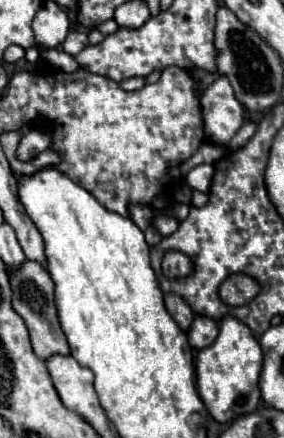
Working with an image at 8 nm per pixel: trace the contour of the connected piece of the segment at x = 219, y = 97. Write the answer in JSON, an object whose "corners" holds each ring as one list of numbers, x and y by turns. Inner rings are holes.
{"corners":[[221,75,201,93,205,135,209,141,227,145,245,121,243,105,235,99,227,75]]}

